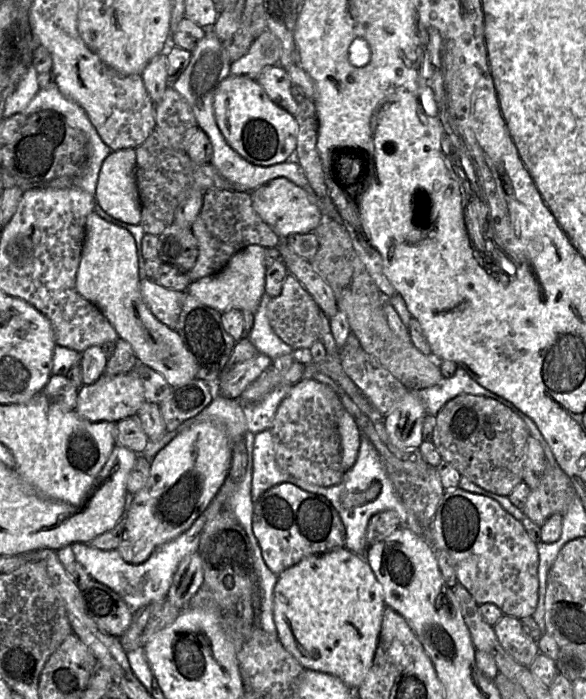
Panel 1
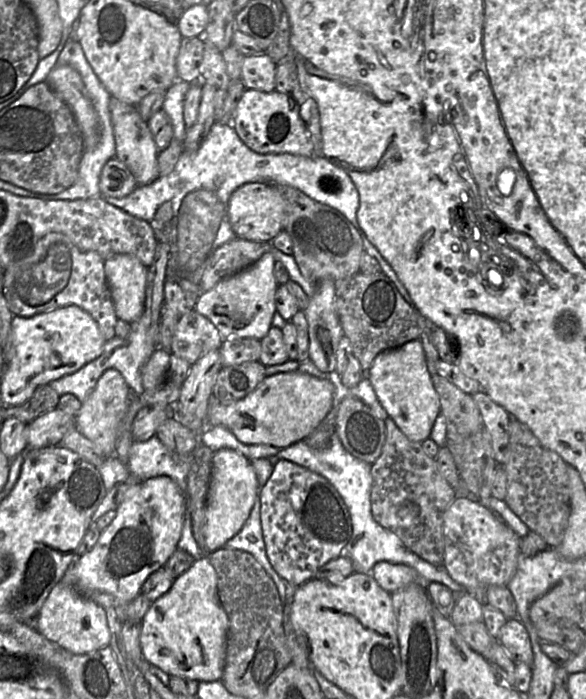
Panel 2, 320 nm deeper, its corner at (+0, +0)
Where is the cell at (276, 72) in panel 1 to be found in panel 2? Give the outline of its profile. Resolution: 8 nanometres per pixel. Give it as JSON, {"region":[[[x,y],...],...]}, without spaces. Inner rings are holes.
{"region":[[[266,54],[245,56],[241,67],[241,80],[246,89],[261,92],[275,90],[277,64]]]}

